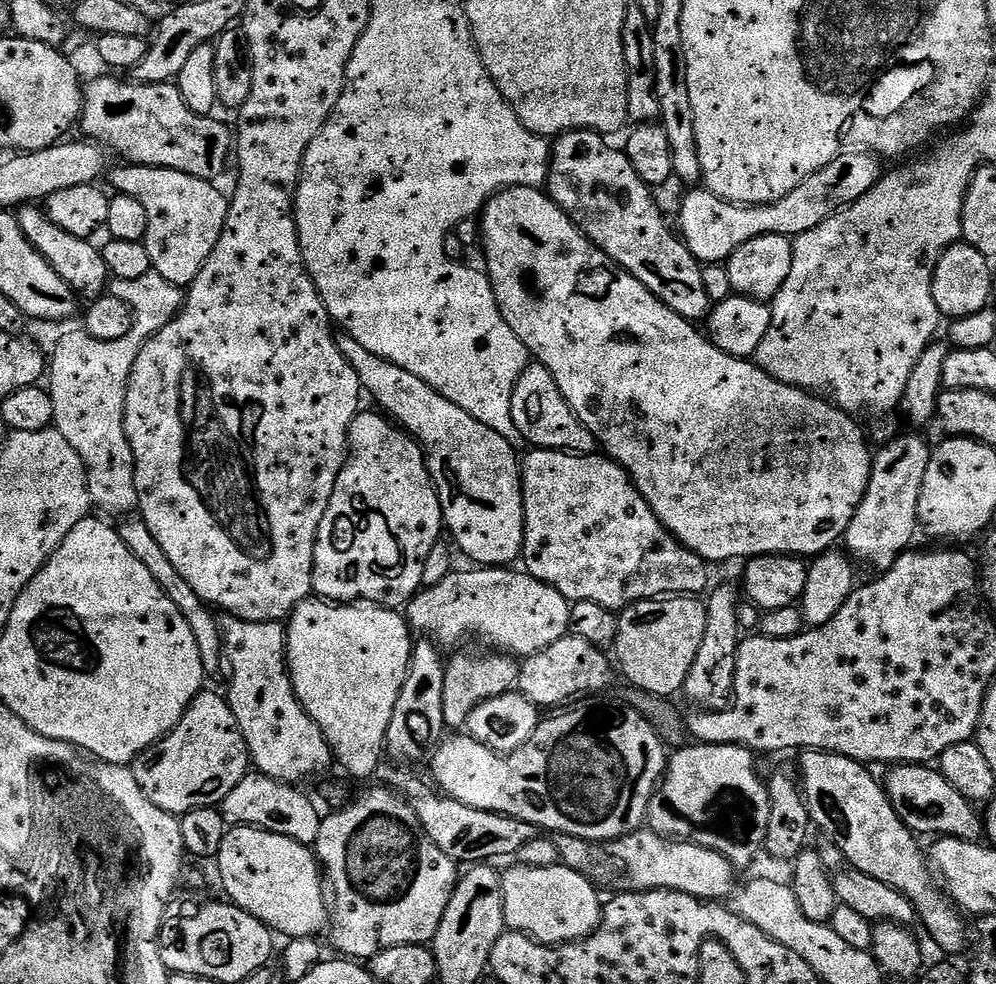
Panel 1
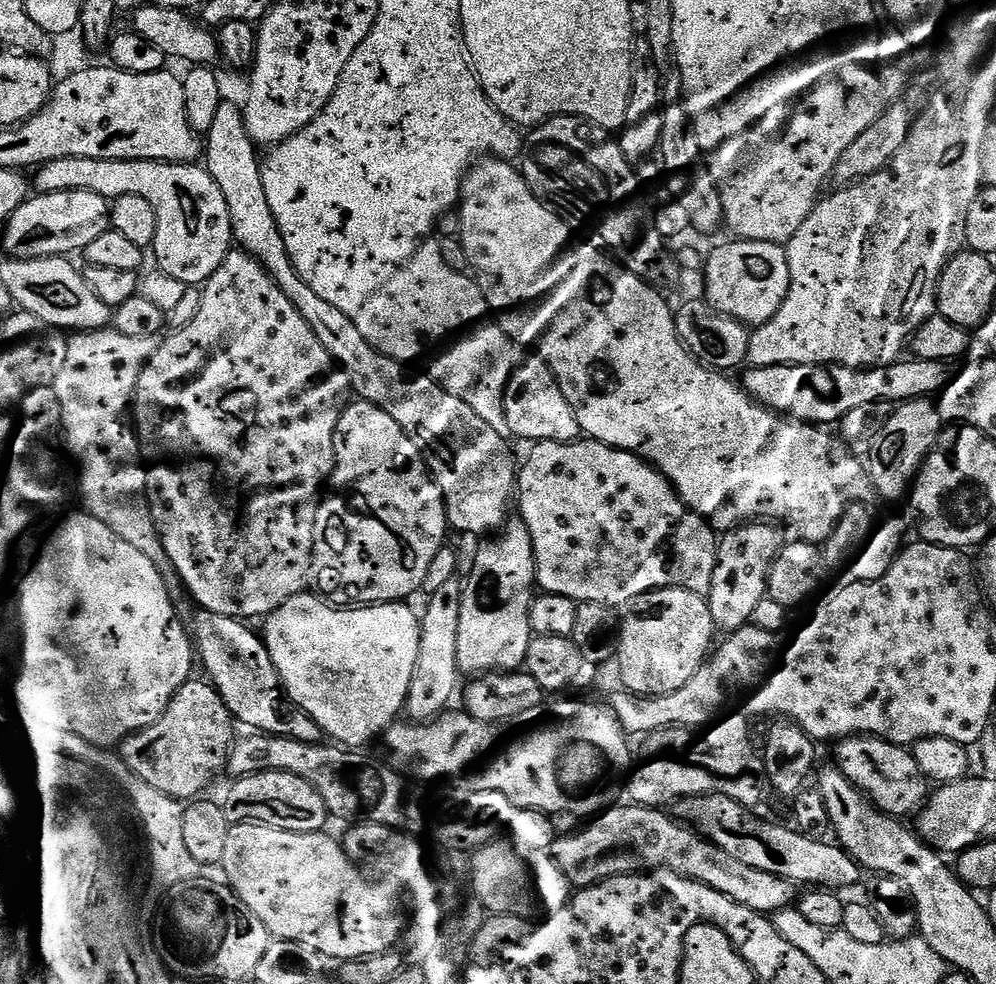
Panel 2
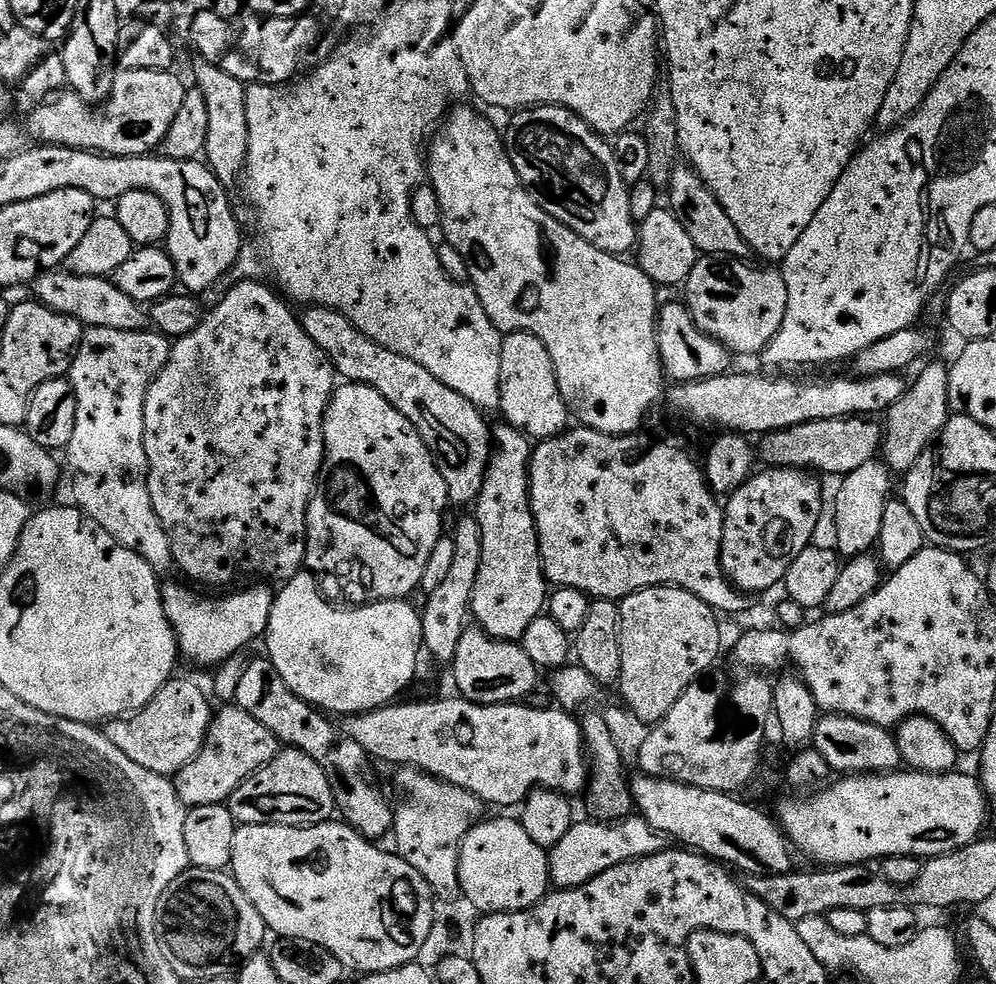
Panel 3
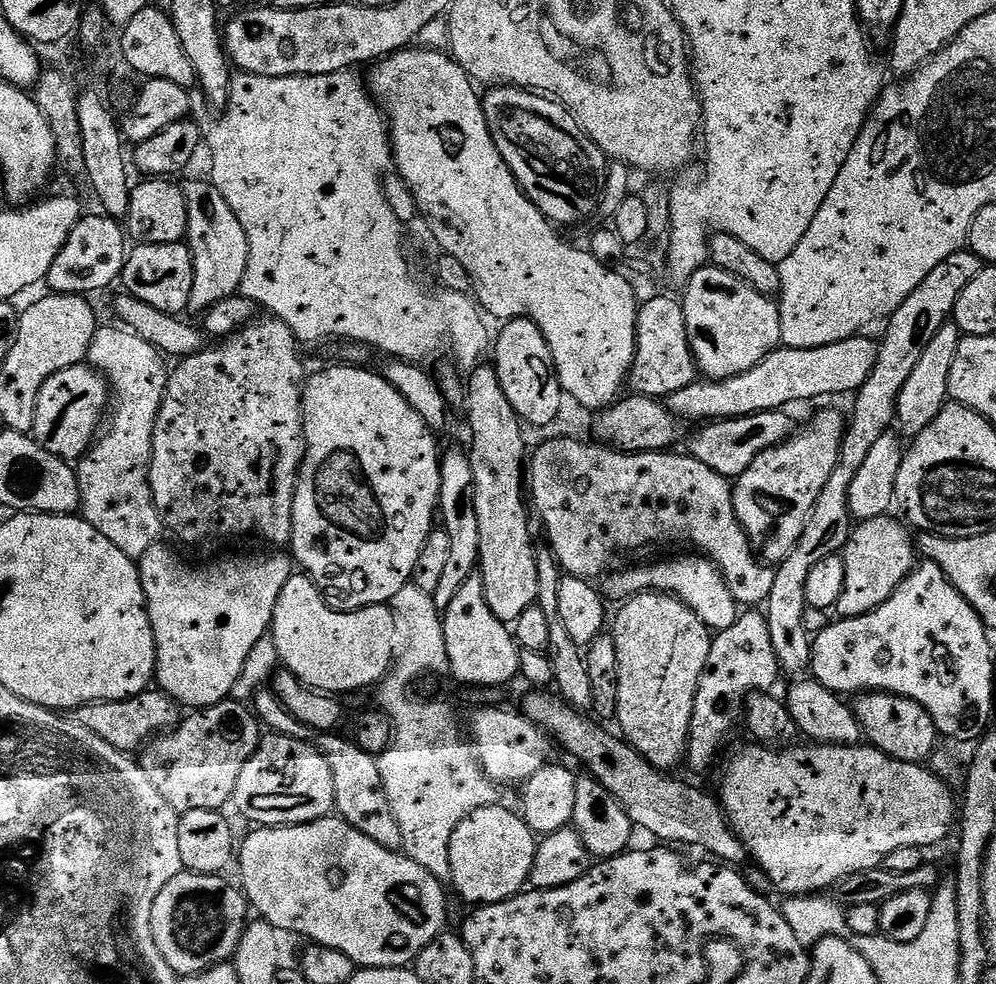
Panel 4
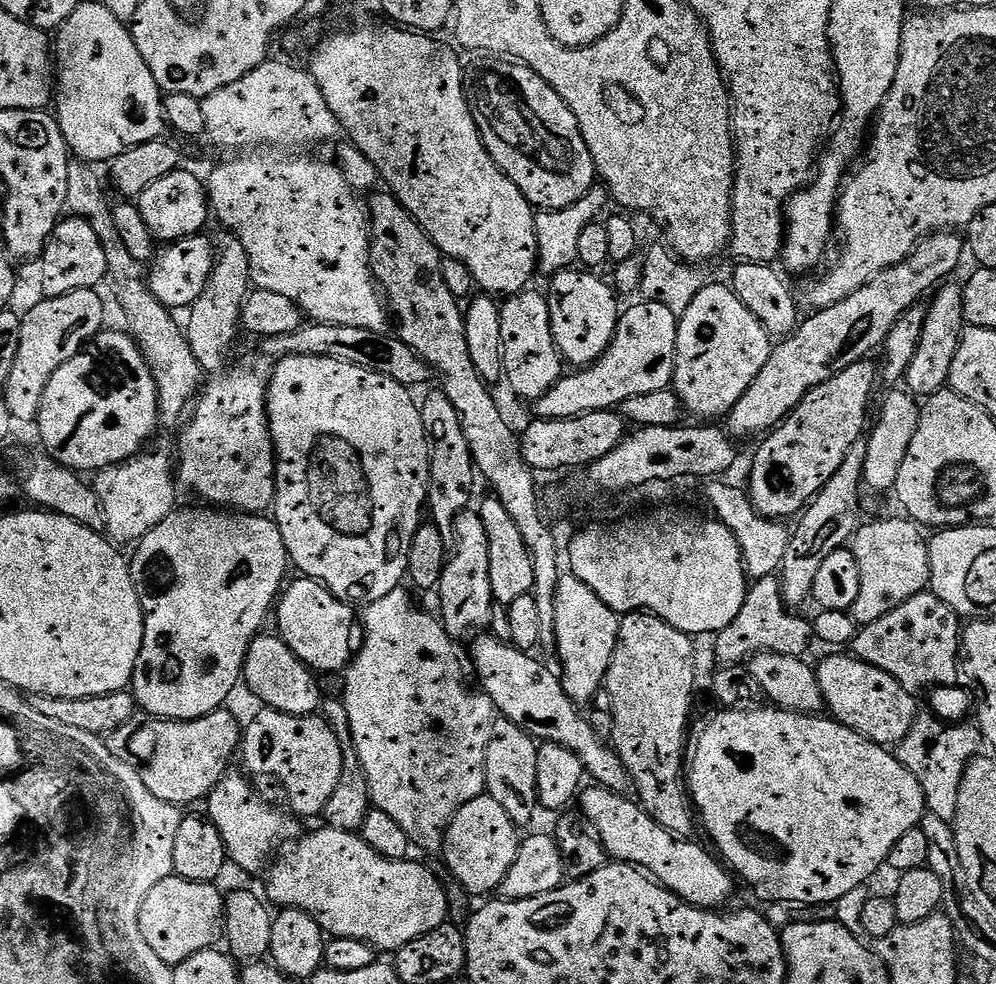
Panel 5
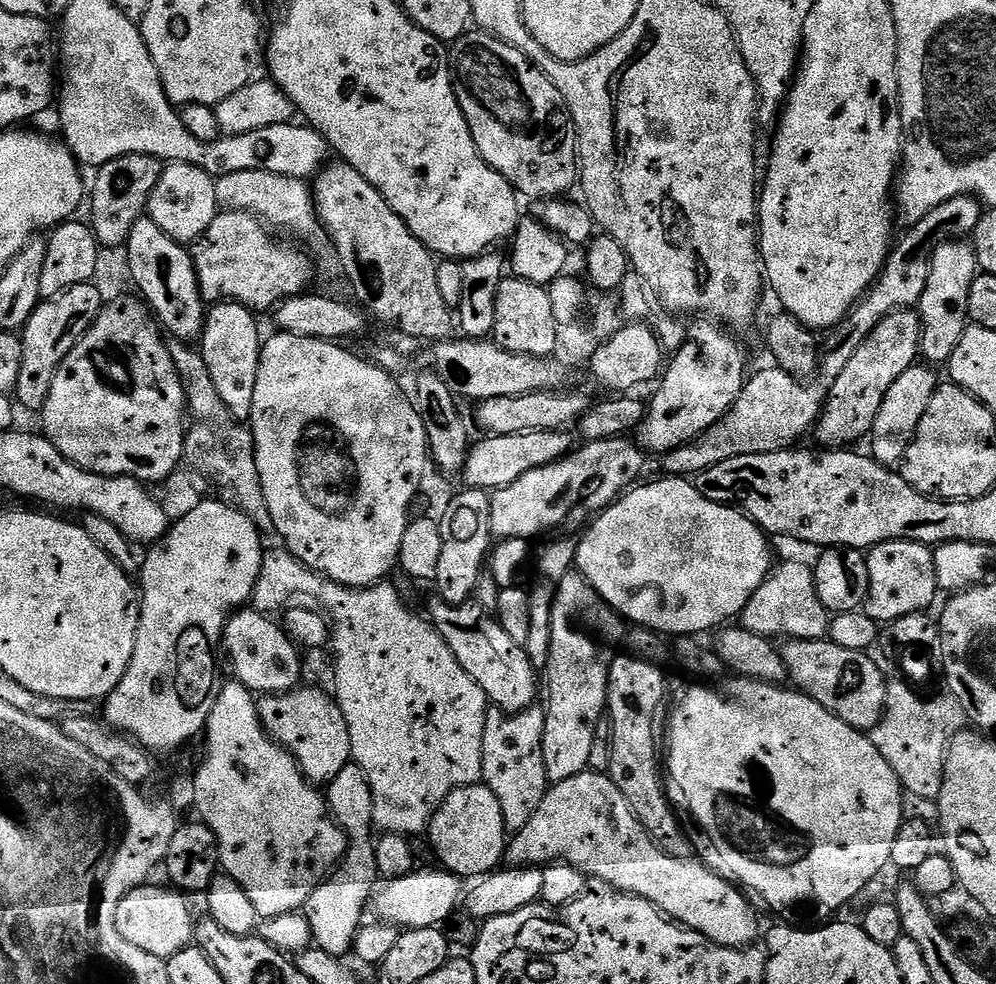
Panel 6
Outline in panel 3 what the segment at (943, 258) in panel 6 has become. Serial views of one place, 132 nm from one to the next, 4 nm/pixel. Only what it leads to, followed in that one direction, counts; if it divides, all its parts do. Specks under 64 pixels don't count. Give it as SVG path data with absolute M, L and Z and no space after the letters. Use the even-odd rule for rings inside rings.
M925 363L916 381L907 385L904 396L886 413L888 428L882 432L882 460L896 474L907 474L918 462L924 449L940 435L944 423L950 419L948 407L949 365ZM925 367L925 368L924 368ZM924 368L924 369L923 369ZM900 472L900 473L899 473Z

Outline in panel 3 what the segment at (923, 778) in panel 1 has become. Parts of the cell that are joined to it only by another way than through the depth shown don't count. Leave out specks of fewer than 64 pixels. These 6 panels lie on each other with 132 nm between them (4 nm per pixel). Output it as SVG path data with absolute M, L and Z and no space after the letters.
M821 715L816 721L811 747L826 758L836 774L879 774L899 769L902 764L896 737L889 729L853 716Z

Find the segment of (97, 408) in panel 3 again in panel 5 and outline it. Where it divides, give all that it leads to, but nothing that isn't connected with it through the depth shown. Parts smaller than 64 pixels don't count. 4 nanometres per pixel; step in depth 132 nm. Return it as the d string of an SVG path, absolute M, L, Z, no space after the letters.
M160 434L153 439L146 451L120 464L103 468L95 475L92 485L99 501L102 502L104 517L107 520L105 531L115 543L137 543L154 526L162 522L162 519L175 511L176 488L178 489L177 456L178 446L175 439Z

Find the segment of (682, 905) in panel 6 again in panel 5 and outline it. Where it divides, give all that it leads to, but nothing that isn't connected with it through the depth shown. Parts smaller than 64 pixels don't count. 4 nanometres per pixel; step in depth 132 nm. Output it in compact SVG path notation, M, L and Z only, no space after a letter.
M585 787L579 793L578 805L584 811L581 812L583 819L594 826L613 861L636 865L656 883L669 888L695 908L720 910L727 905L724 903L732 896L734 876L711 851L708 853L702 845L696 844L695 839L683 840L658 826L658 822L654 822L635 799L627 800L627 795L608 788L591 787Z

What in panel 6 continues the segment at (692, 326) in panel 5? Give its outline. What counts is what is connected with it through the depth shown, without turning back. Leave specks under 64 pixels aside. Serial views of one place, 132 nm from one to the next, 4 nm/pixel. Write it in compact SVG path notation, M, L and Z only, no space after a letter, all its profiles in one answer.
M708 318L697 320L700 321L688 328L684 345L667 361L660 389L653 394L652 401L647 401L644 420L634 433L645 453L667 454L698 438L730 410L744 389L744 352L739 342L727 327Z

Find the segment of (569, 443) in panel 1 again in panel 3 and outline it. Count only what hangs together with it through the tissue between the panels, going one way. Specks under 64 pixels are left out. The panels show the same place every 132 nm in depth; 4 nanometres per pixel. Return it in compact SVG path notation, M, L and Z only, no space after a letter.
M509 332L501 339L499 411L504 412L507 423L532 442L552 440L569 427L570 413L560 393L554 362L534 334Z

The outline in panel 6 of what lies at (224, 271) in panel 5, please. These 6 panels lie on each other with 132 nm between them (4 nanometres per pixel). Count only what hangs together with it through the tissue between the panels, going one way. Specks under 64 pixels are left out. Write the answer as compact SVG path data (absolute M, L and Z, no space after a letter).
M213 304L207 309L204 333L198 341L198 351L206 362L206 370L210 370L210 378L214 381L222 402L226 402L226 410L230 410L230 414L234 414L234 418L241 422L252 419L254 386L258 383L262 335L260 336L256 320L252 311L240 304Z

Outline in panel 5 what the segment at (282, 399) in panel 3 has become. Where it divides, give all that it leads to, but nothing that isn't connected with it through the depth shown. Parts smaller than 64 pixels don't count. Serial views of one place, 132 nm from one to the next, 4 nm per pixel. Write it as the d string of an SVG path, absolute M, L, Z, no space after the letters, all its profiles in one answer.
M231 370L213 375L203 385L195 408L192 421L178 435L179 483L209 505L267 513L276 502L276 447L268 429L265 377Z

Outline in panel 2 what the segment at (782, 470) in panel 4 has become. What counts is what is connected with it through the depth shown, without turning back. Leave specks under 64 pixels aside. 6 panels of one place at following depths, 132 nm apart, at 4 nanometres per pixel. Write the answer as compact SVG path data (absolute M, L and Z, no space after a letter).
M749 522L719 537L714 582L706 599L712 621L721 633L731 634L745 627L753 619L758 604L767 597L770 566L774 566L786 543L786 537L779 530L772 522Z

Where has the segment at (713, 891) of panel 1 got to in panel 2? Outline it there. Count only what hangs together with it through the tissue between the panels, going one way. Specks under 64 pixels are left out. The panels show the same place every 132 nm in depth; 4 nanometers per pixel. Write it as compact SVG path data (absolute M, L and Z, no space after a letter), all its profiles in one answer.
M643 806L624 807L610 808L591 822L585 823L588 824L585 828L580 828L569 836L561 835L557 839L551 855L562 874L566 874L573 889L595 888L616 876L635 876L667 870L702 882L710 886L710 890L718 890L718 894L726 894L734 902L750 906L750 910L755 912L775 914L793 907L792 899L798 888L791 880L754 870L754 866L746 866L746 862L730 858L726 850L705 840L699 831L693 830L687 823L684 825L671 820L667 811Z

